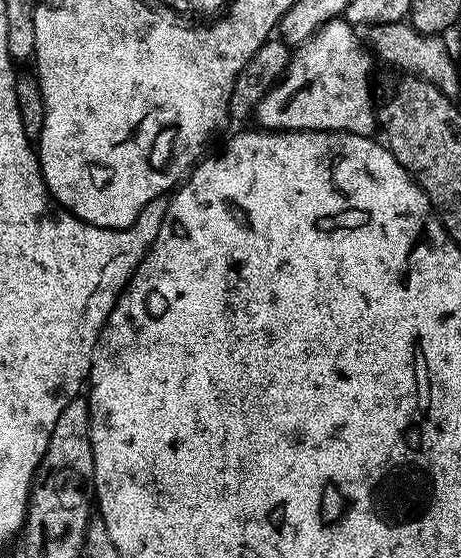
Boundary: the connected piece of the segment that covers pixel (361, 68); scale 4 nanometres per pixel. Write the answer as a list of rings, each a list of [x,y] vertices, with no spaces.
[[[346,19],[326,21],[314,35],[294,46],[287,58],[287,67],[278,81],[256,103],[253,117],[267,131],[306,131],[313,133],[356,133],[371,137],[377,129],[377,105],[371,102],[371,85],[367,82],[368,50],[357,32],[356,26]]]

